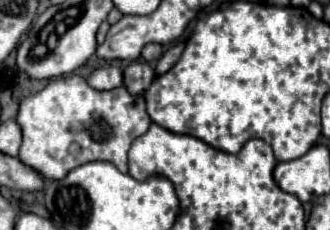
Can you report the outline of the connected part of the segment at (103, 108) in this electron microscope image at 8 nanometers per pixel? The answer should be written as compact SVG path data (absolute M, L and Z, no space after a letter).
M66 75L60 79L52 79L40 93L22 99L16 121L22 127L22 135L24 135L18 157L22 159L22 163L34 167L34 171L38 171L48 181L64 179L66 173L72 171L74 167L98 159L106 159L114 163L122 173L128 173L128 149L132 141L144 135L152 125L146 113L144 97L132 97L126 91L126 87L96 91L80 75Z

